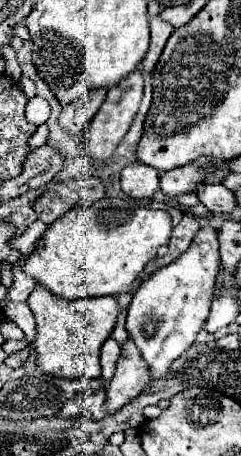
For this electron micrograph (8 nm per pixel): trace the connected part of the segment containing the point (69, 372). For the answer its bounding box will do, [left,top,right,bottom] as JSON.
[27,284,119,380]

